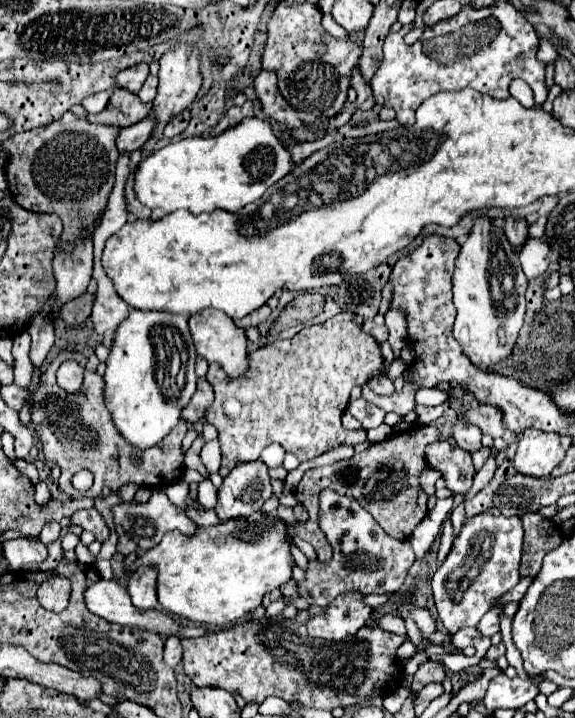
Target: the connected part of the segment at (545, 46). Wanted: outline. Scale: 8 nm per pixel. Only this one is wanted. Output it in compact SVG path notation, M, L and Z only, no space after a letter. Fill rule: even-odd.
M540 38L538 60L540 60L540 62L544 62L544 64L554 64L554 62L558 60L558 52L556 52L556 48L554 48L548 40L544 40L544 38Z

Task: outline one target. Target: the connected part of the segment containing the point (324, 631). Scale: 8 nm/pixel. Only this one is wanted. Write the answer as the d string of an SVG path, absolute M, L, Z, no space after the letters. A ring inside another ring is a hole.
M344 594L336 598L336 602L332 602L324 614L312 616L306 628L312 638L336 642L356 634L356 630L366 626L370 620L370 612L372 608L362 604L362 594Z

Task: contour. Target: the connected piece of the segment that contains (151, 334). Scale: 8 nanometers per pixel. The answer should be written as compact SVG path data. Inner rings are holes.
M130 310L130 316L118 326L116 338L106 362L104 374L104 402L112 414L116 430L134 448L156 448L182 420L182 408L188 406L196 392L196 350L188 330L188 318L176 318L176 314Z

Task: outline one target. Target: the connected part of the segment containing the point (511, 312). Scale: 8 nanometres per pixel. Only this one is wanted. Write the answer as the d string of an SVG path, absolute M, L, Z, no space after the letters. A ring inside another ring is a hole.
M488 218L476 220L468 240L462 244L452 282L454 282L454 306L458 310L458 316L454 322L454 338L462 346L464 354L478 368L494 368L494 366L506 362L508 356L512 354L518 332L524 324L524 314L526 314L524 292L528 286L528 278L524 276L520 260L518 260L516 252L512 250L512 246L508 244L504 230L498 228L496 222L490 222Z

